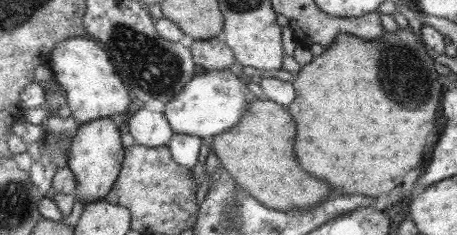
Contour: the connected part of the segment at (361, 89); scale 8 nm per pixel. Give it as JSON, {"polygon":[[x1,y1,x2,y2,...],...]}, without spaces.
{"polygon":[[410,28,397,29,395,32,384,32,380,39,375,41,365,41,348,33,341,33,332,41,332,45,324,48,324,51,318,56,313,56,312,60,301,65,298,74,291,80,295,89,296,96,290,103,288,113,293,117,293,123,297,125,297,141,293,143,293,149,297,149,297,161,301,161,301,169,305,169,307,173,313,173,313,177,321,179,331,187,331,191,335,191,335,195,367,195,367,197,379,197,379,193,389,193,393,187,401,185,403,177,407,171,411,171,423,153,423,145,433,125,435,125,435,115,437,115,437,107,439,107,439,99,441,99,441,87,437,83,437,73,433,69,433,61,429,59,425,45,420,41,419,36,415,36]]}

